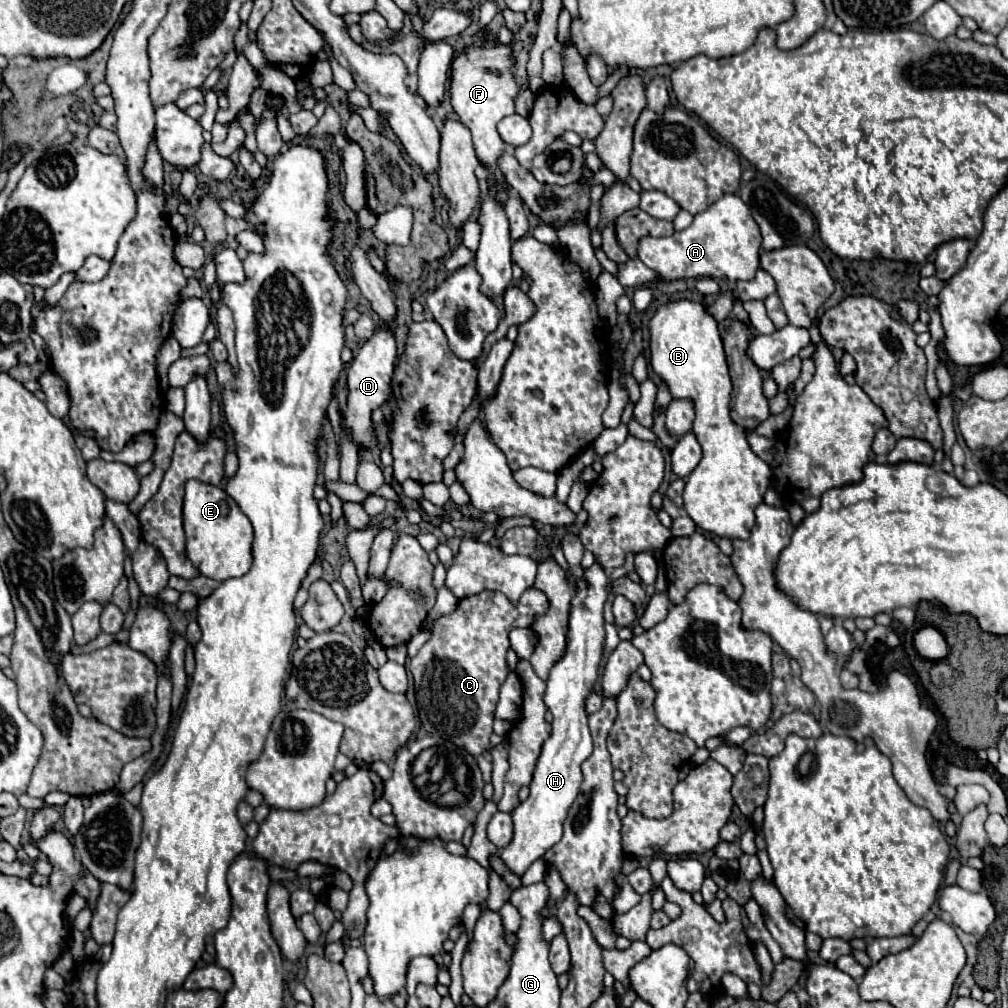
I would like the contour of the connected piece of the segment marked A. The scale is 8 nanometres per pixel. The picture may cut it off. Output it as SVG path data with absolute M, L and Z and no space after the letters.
M724 195L720 201L710 205L706 211L694 215L694 223L682 231L676 231L670 237L644 237L638 245L638 259L650 267L658 277L666 281L676 279L698 279L698 277L716 277L716 279L752 279L756 269L760 267L760 243L762 235L758 231L758 225L754 223L754 217L750 215L750 209L738 195Z

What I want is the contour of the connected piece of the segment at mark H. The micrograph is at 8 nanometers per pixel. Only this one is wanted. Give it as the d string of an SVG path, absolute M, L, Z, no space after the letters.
M594 563L590 569L584 571L584 579L588 581L588 587L578 589L572 599L566 653L552 667L550 679L546 683L544 703L554 715L552 733L542 745L534 779L530 783L530 797L512 811L514 839L510 841L508 847L498 851L502 861L510 867L510 871L514 871L520 877L530 867L530 863L540 859L552 845L560 841L562 823L582 783L580 765L590 757L590 751L592 751L592 737L588 729L588 715L584 711L584 701L590 695L590 689L598 677L598 663L604 647L602 611L608 599L608 589L606 589L608 575L598 563Z

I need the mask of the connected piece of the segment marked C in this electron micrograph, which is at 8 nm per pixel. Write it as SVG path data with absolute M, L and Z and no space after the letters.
M536 587L526 589L518 603L510 603L510 599L506 599L506 595L502 595L500 591L486 589L486 591L480 591L478 595L460 599L452 615L440 617L432 625L432 639L424 643L418 655L412 657L410 661L410 671L412 671L414 687L416 687L418 715L424 729L432 737L448 739L454 745L466 749L474 757L490 749L488 737L492 735L498 693L508 673L512 673L512 669L506 663L506 651L510 649L508 635L514 627L530 627L538 615L546 613L546 607L550 607L546 595L542 595L542 591L538 591Z

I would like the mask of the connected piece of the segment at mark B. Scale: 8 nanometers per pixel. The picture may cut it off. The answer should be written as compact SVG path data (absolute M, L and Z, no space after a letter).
M676 299L662 303L650 319L648 363L666 383L672 399L690 399L696 409L694 435L702 447L702 459L686 477L684 511L708 533L746 539L754 525L754 509L762 503L770 485L770 465L764 463L748 443L748 433L730 419L730 373L716 319L708 313L704 299Z

